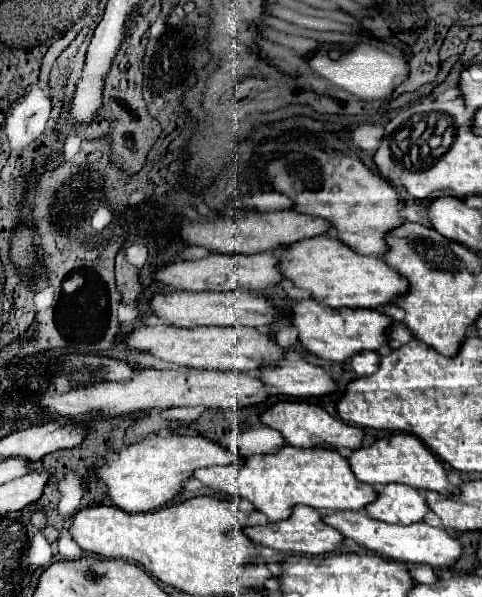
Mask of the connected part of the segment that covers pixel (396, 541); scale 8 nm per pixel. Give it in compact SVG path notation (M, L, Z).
M340 511L326 515L324 521L338 529L344 537L354 539L356 543L364 545L366 549L378 553L384 559L394 559L408 565L426 563L434 569L440 567L454 567L456 561L462 557L462 545L442 527L430 527L428 523L412 523L412 525L388 525L368 517L364 511Z

